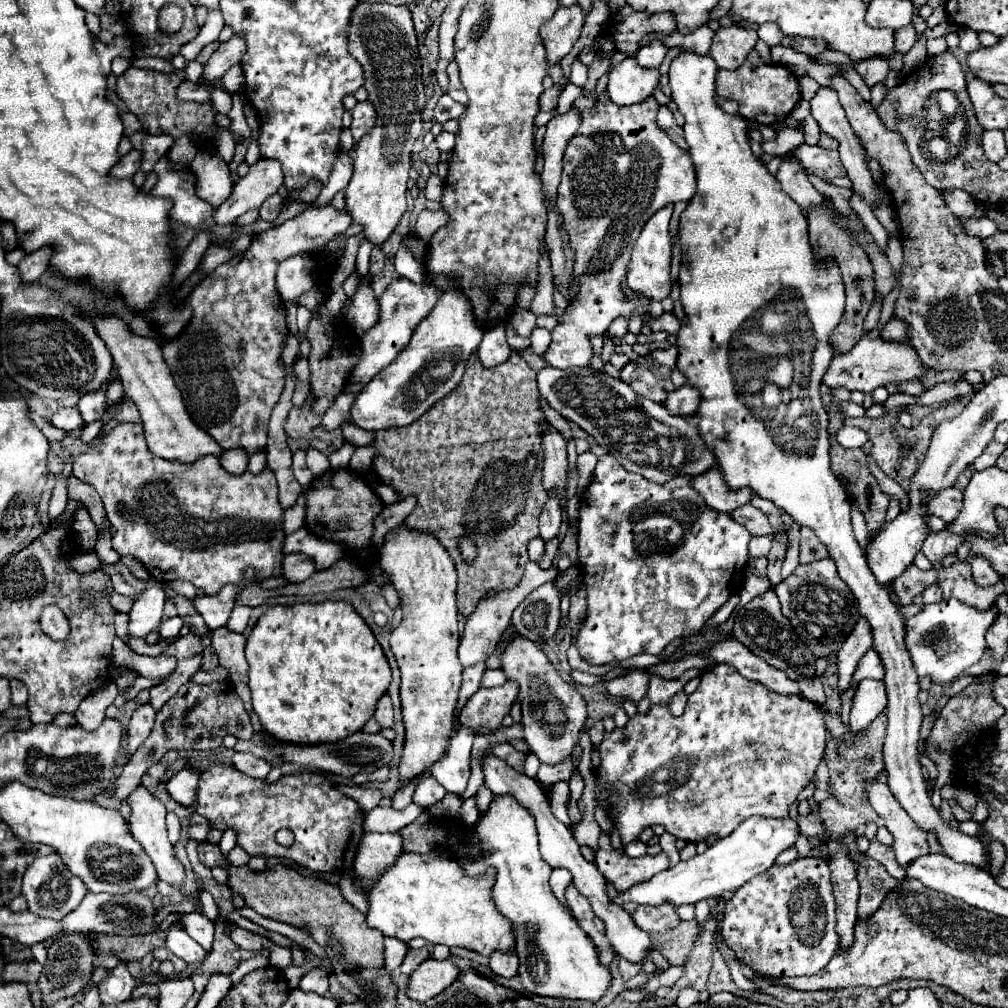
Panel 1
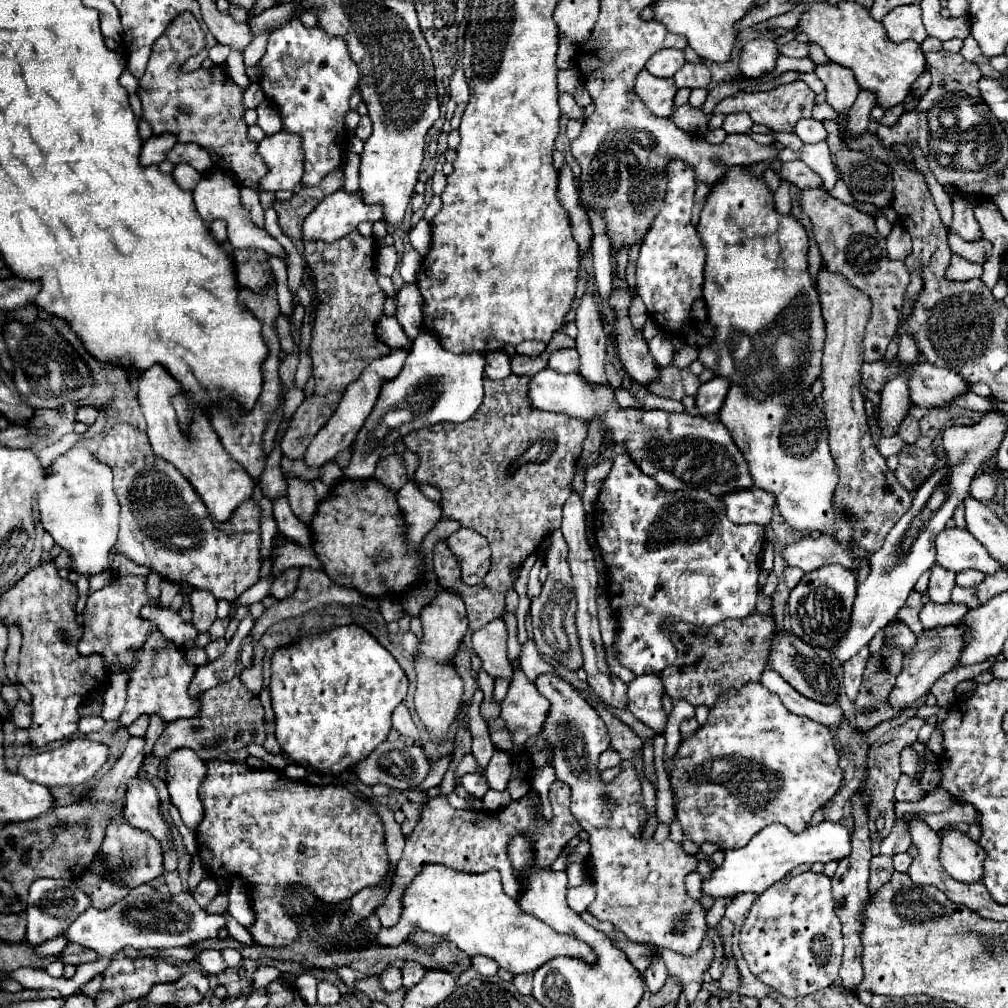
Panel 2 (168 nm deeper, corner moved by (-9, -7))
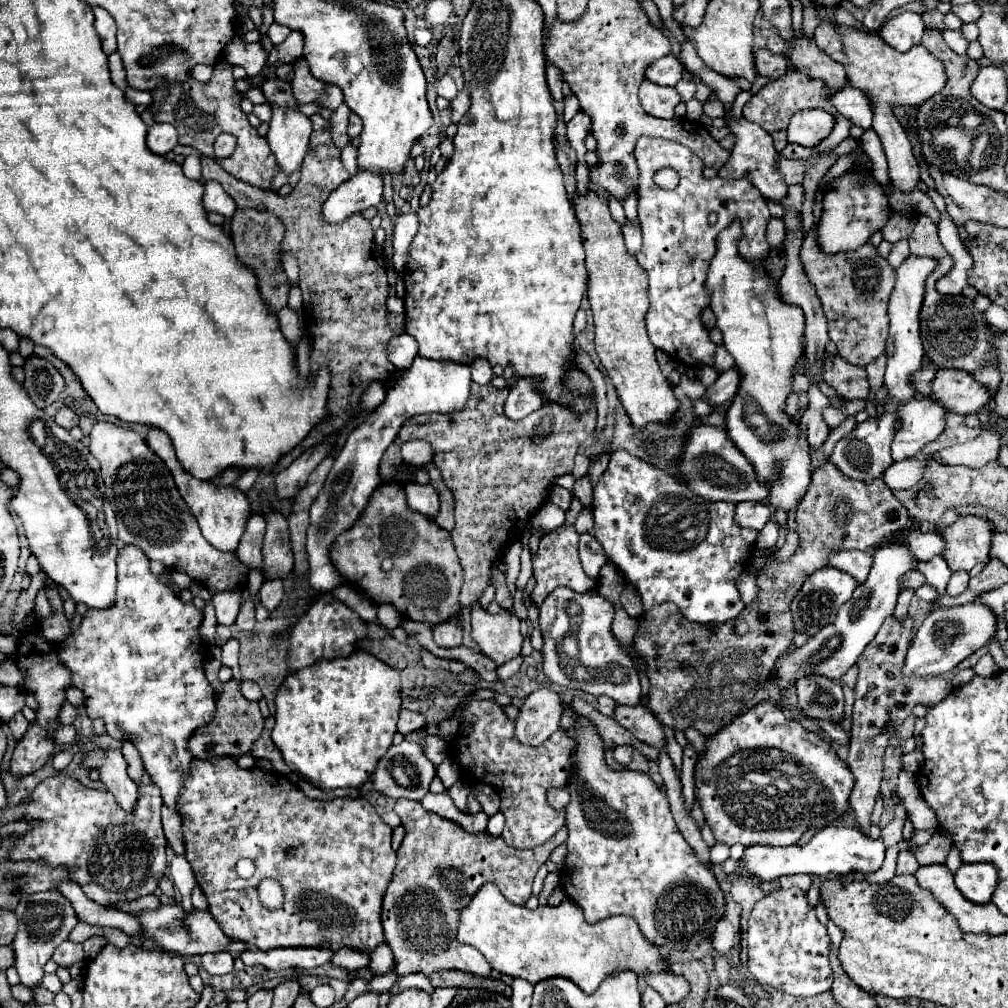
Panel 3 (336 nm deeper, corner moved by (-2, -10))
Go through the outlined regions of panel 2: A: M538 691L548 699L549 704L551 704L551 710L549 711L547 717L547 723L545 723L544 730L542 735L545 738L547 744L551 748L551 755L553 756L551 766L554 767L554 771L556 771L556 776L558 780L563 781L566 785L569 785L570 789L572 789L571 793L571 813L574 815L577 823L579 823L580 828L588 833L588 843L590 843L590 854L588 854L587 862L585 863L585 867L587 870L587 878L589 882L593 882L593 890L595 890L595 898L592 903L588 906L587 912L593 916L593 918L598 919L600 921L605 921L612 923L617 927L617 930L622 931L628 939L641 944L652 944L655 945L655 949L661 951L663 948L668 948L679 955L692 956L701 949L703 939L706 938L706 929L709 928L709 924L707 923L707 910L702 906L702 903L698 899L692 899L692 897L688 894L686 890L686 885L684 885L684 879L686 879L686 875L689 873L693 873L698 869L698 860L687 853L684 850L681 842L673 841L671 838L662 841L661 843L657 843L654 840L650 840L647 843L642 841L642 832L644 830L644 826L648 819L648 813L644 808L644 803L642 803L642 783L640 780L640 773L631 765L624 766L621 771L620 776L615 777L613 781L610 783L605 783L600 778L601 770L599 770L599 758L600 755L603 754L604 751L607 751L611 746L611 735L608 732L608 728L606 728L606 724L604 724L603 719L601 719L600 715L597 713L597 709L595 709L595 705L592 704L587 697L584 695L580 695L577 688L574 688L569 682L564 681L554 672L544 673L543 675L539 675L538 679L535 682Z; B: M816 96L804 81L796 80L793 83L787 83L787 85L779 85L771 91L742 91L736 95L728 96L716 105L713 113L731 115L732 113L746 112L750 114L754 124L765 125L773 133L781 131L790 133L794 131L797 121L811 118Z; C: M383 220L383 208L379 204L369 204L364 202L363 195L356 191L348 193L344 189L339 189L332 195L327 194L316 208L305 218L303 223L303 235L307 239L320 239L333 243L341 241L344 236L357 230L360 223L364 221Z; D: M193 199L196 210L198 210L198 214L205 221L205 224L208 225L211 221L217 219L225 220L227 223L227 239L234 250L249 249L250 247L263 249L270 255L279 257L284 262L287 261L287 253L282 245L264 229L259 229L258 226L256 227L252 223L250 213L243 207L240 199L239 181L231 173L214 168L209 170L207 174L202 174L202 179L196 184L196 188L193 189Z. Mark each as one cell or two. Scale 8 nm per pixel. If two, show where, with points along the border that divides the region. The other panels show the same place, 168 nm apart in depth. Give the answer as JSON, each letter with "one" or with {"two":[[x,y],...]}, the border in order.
{"A":"one","B":"one","C":"one","D":"one"}

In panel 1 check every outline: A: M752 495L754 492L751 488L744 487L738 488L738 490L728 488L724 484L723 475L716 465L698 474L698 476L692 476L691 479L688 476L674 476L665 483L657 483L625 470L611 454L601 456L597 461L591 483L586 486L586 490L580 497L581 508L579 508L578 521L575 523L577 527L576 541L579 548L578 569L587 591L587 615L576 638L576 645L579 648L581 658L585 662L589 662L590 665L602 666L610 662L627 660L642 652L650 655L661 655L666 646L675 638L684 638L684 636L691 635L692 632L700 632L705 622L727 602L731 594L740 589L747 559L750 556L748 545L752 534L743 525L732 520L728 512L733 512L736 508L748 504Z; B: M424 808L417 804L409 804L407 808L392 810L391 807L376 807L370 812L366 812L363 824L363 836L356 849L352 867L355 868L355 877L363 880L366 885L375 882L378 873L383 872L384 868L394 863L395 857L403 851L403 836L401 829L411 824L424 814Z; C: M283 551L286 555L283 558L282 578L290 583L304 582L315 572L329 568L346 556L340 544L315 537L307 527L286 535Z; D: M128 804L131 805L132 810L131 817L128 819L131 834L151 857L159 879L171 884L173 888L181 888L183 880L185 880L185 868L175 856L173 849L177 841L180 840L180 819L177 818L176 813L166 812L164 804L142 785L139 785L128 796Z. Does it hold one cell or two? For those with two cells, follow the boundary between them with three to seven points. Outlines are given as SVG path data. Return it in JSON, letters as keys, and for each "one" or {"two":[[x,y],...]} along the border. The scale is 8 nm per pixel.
{"A":{"two":[[690,479],[689,484],[709,507],[716,511],[727,513]]},"B":{"two":[[400,831],[370,831],[364,833]]},"C":{"two":[[286,555],[296,551],[304,553],[312,560],[317,571]]},"D":{"two":[[166,812],[165,826],[167,837],[174,844]]}}

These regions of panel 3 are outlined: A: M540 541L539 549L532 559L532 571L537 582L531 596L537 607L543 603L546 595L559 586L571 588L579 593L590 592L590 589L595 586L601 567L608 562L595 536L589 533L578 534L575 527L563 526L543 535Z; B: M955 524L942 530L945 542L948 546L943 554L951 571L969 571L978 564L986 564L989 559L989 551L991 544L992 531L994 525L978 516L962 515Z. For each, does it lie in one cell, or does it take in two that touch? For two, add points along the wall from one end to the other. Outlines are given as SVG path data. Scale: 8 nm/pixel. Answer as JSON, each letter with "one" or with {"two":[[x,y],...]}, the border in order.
{"A":{"two":[[580,534],[577,542],[577,553],[582,570],[594,584]]},"B":"one"}

